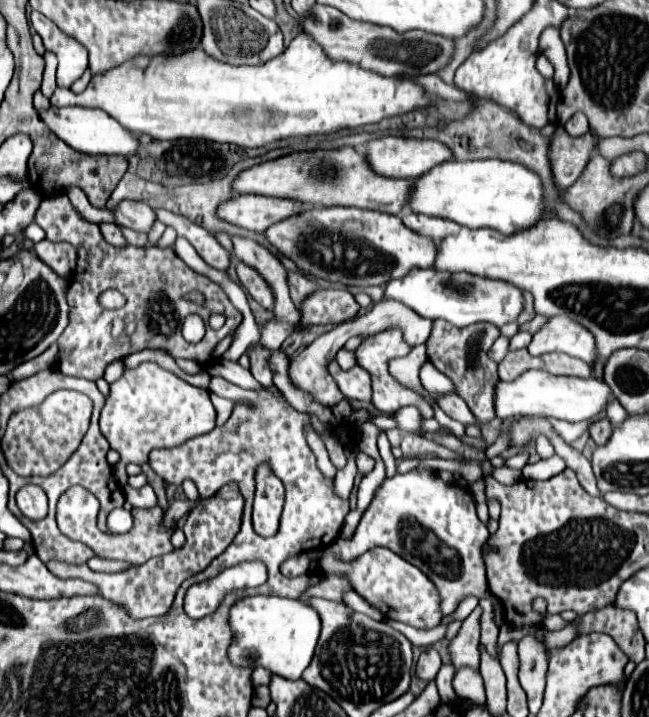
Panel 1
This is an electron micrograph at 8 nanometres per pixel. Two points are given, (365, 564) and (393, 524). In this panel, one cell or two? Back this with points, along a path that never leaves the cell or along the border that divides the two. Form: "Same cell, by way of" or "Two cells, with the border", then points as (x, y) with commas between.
Two cells, with the border (330, 548), (343, 560), (351, 561), (374, 547), (385, 547), (418, 567), (425, 574)

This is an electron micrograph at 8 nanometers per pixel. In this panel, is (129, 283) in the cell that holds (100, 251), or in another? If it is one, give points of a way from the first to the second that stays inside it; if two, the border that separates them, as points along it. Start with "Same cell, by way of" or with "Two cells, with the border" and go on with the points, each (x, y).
Same cell, by way of (97, 272)

